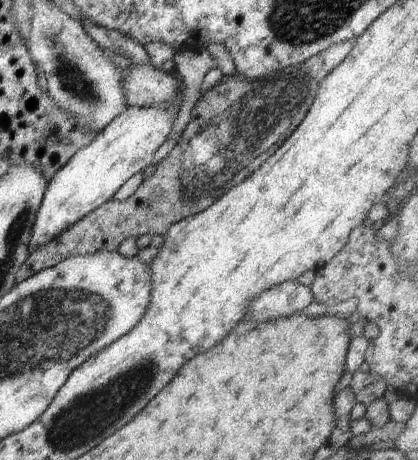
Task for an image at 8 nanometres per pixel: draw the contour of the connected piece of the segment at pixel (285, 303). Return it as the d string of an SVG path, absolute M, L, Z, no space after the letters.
M288 280L256 296L252 302L252 308L246 314L246 320L264 322L264 320L274 320L282 316L286 318L292 314L300 314L314 302L309 287L297 280Z

